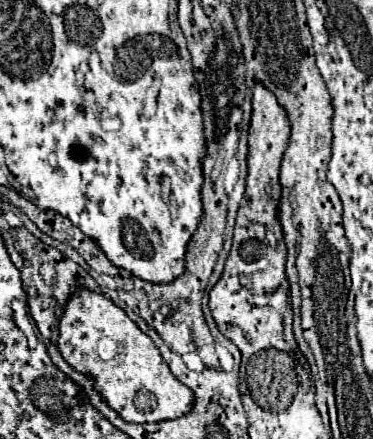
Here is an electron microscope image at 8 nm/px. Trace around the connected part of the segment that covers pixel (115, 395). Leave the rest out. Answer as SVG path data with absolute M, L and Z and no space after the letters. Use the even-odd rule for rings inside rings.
M78 287L64 303L58 351L78 373L92 379L98 395L128 423L154 423L182 417L192 407L192 391L164 363L152 339L106 295Z

